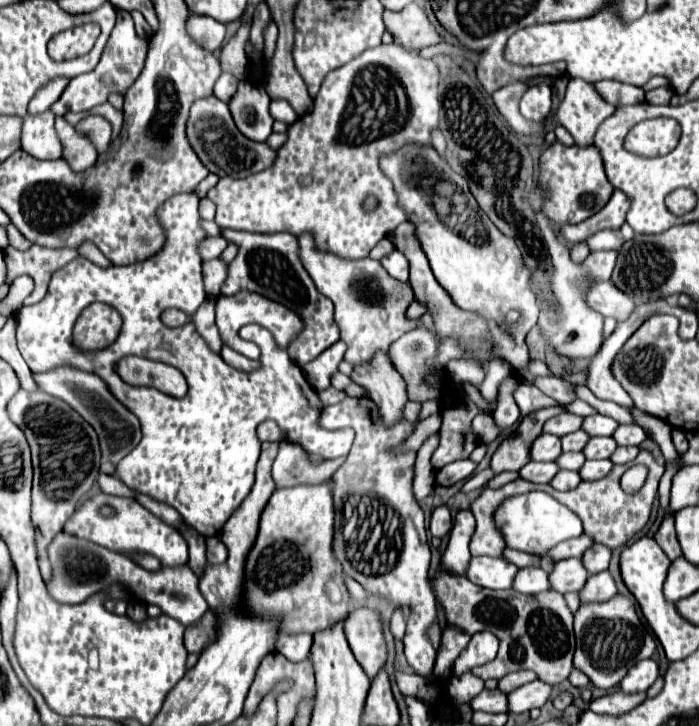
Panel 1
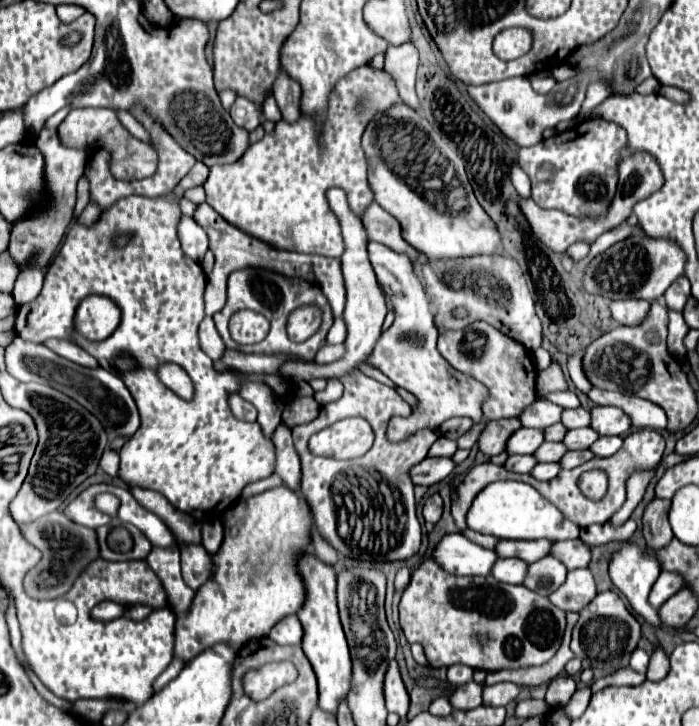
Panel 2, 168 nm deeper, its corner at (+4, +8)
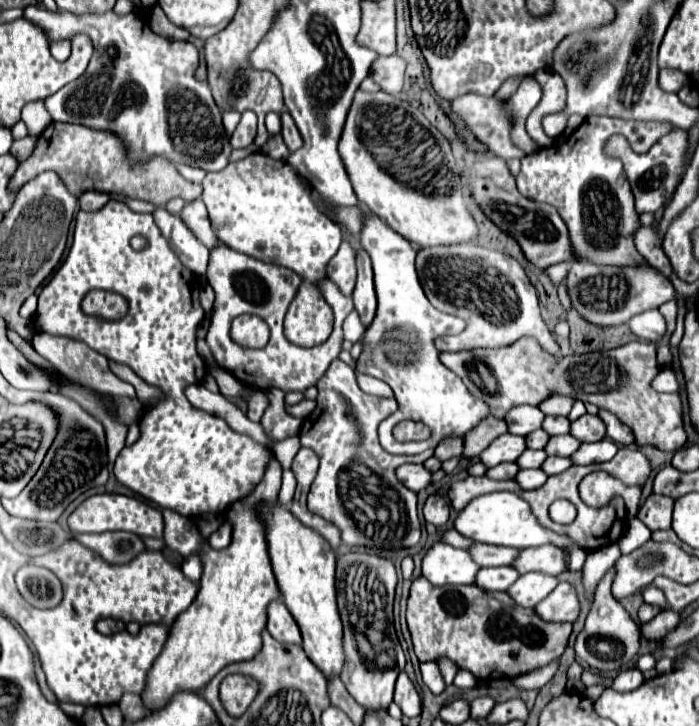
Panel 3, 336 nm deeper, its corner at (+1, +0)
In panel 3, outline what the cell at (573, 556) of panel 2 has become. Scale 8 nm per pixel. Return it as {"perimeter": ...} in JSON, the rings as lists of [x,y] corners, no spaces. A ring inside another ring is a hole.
{"perimeter":[[[539,546],[539,548],[525,548],[519,554],[519,564],[515,564],[519,568],[519,574],[525,572],[547,572],[553,576],[559,576],[561,572],[569,570],[567,558],[563,554],[563,550],[559,548],[551,548],[551,546]]]}

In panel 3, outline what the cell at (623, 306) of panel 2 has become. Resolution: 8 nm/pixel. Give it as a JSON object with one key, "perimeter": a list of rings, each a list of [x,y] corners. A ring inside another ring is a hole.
{"perimeter":[[[647,310],[647,312],[641,312],[639,316],[633,316],[629,320],[629,328],[641,340],[655,342],[655,340],[661,340],[661,336],[665,334],[665,320],[657,310]]]}

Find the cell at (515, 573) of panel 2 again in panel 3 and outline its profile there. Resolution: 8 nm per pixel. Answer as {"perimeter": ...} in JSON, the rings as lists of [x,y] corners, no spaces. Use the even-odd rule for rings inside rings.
{"perimeter":[[[481,568],[479,580],[475,584],[479,588],[483,586],[489,592],[495,592],[495,590],[507,590],[517,578],[519,572],[515,568]]]}

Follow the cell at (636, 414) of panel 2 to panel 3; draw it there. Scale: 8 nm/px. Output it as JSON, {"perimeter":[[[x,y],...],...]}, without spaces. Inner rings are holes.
{"perimeter":[[[605,408],[599,410],[599,418],[607,424],[607,436],[615,440],[621,446],[629,446],[635,442],[635,432],[625,422],[621,422],[613,412],[607,412]]]}

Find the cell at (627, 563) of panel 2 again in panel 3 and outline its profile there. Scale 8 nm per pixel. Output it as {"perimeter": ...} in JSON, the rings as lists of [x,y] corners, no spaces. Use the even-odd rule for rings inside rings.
{"perimeter":[[[649,584],[645,586],[643,590],[643,600],[647,604],[659,606],[661,610],[666,608],[666,598],[663,592],[655,586],[655,584]]]}

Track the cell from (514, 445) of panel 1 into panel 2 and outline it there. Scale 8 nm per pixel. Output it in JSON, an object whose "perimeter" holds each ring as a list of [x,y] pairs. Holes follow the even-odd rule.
{"perimeter":[[[508,418],[508,420],[490,420],[484,430],[478,436],[478,448],[486,456],[496,456],[504,452],[506,440],[514,430],[520,428],[518,418]]]}

